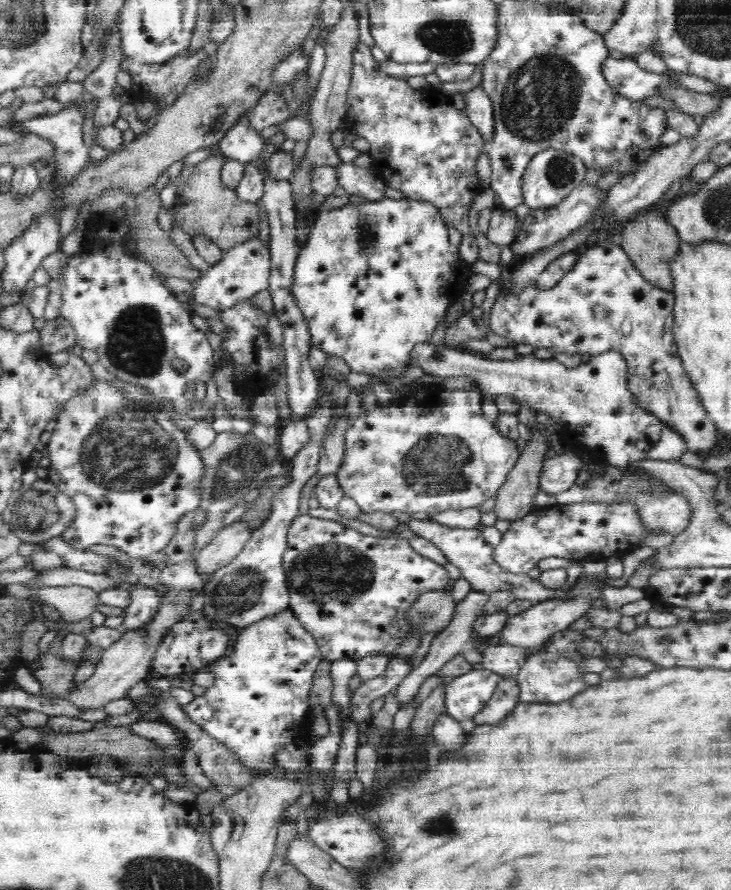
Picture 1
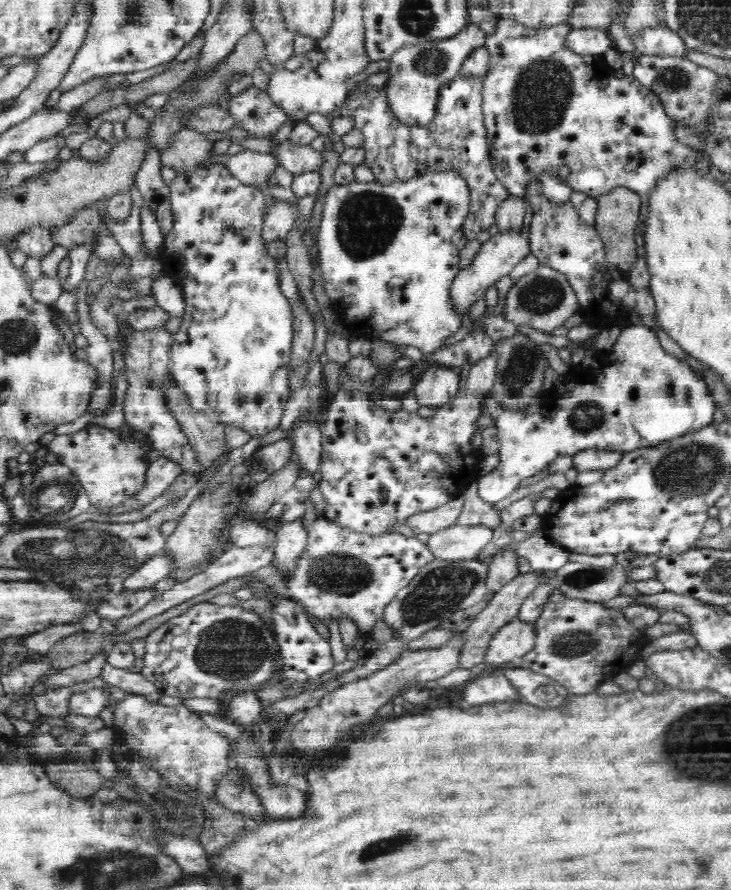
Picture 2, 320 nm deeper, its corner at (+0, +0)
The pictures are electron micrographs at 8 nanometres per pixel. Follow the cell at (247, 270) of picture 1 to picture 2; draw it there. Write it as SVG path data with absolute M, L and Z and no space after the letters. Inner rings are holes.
M280 201L272 210L268 212L266 220L263 222L262 239L265 244L277 240L285 240L292 225L296 221L297 206Z

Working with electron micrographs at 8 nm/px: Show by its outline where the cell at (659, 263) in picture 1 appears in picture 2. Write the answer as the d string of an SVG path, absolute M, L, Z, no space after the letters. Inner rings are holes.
M614 189L612 193L598 199L598 214L596 214L595 228L604 241L607 261L618 267L622 273L628 274L629 270L638 260L638 244L636 244L636 229L640 224L640 208L642 200L636 193L628 189Z

